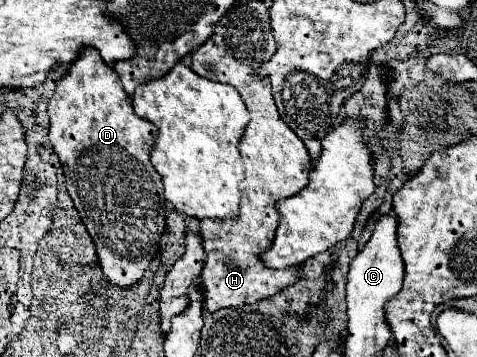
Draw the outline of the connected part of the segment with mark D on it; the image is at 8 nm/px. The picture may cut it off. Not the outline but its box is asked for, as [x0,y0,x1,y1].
[48,48,166,288]

